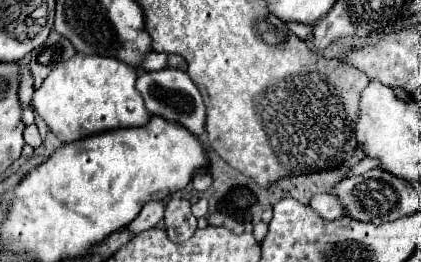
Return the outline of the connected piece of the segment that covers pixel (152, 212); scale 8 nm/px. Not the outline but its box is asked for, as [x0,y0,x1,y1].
[127,201,165,233]

